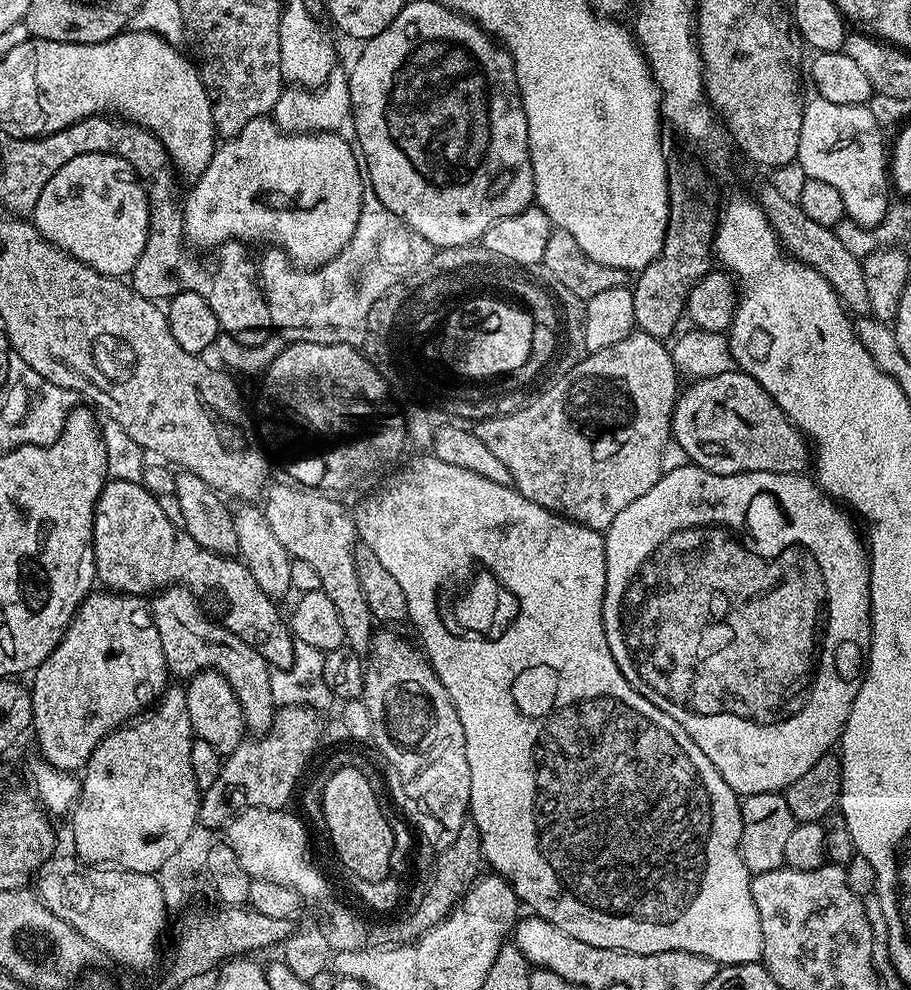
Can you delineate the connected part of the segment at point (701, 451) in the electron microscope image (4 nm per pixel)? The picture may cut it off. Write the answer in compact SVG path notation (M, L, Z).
M733 370L724 374L718 374L717 377L706 377L697 379L690 383L688 389L681 391L676 397L676 405L672 411L672 434L671 439L676 440L678 445L682 446L683 450L688 455L691 463L698 465L702 470L713 472L714 474L722 474L729 476L730 474L742 474L743 472L777 472L778 474L786 474L794 472L797 474L805 471L804 467L809 467L810 464L810 444L804 433L797 430L793 424L788 421L782 409L776 405L774 398L770 398L770 394L766 394L766 390L758 382L754 382L754 378L750 378L744 372Z

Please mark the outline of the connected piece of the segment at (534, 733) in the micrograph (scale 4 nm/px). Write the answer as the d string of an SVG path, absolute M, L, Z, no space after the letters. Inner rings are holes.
M435 454L421 456L424 457L421 460L414 461L413 464L406 465L397 476L392 476L385 482L384 488L370 493L357 508L354 508L356 535L363 547L374 550L378 562L382 562L382 566L386 566L387 572L398 581L398 586L402 586L402 594L406 594L408 620L410 624L416 627L416 632L420 635L420 640L418 639L419 647L428 663L431 664L432 669L435 670L442 686L446 686L446 694L450 694L450 698L454 702L454 710L458 710L458 718L462 722L462 730L466 734L466 762L470 762L468 811L470 819L477 824L480 831L480 851L483 853L487 867L492 867L489 869L495 875L504 877L511 884L512 889L516 892L516 899L520 901L521 905L528 907L529 904L532 907L529 909L535 915L541 916L546 922L554 922L554 926L558 926L558 930L566 930L566 934L570 934L570 938L578 938L578 942L586 942L589 946L629 952L630 954L693 952L699 956L705 956L708 960L713 960L717 966L757 963L764 951L762 922L758 922L758 906L754 906L754 898L752 897L752 876L747 866L742 862L738 851L740 835L742 834L741 801L738 799L738 793L724 781L722 774L718 774L714 762L710 762L710 758L706 758L706 754L702 754L702 750L698 750L698 746L692 741L690 734L686 734L686 730L682 730L682 726L678 726L678 722L674 722L674 718L670 718L670 714L658 710L658 706L654 706L654 702L642 698L642 694L638 694L638 690L634 690L634 686L630 686L630 682L626 682L622 670L618 670L618 662L614 662L614 654L610 654L610 642L606 642L606 630L604 629L606 546L604 545L603 535L595 532L593 528L588 528L585 524L576 524L573 520L567 520L565 516L558 516L555 512L538 506L538 502L530 502L530 498L526 498L521 492L516 491L512 484L490 482L490 478L482 478L482 474L474 474L474 470L462 470L462 466L452 466L450 462L442 462ZM482 574L490 574L490 578L502 582L502 590L506 590L509 594L514 594L514 598L518 598L518 614L514 614L514 622L510 622L510 626L506 626L506 630L502 630L500 636L491 637L492 649L489 652L484 652L483 646L480 645L483 644L482 637L477 632L470 630L468 624L460 624L460 620L456 620L456 608L460 608L460 604L464 604L464 600L468 600L468 596L472 596L472 584L476 584L476 580L480 580Z

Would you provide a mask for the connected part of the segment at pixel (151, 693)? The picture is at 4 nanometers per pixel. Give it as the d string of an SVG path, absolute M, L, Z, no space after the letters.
M111 590L89 592L66 634L46 662L35 668L32 678L31 731L36 732L39 755L52 768L63 772L75 773L83 769L102 738L129 723L137 713L163 696L165 688L169 687L166 654L162 654L162 638L158 638L158 626L152 620L149 601L142 596L125 596L123 592Z

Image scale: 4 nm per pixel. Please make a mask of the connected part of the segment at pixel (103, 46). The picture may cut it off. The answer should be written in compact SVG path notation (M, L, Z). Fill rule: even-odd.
M125 30L109 40L98 40L94 44L75 44L65 40L36 40L34 58L36 60L36 85L38 103L46 118L49 129L60 132L74 122L87 116L112 114L117 112L119 119L148 128L166 146L168 157L172 159L173 169L181 177L195 178L210 166L212 155L218 147L218 137L212 103L204 83L200 81L200 69L191 59L180 53L175 44L169 44L156 32Z

